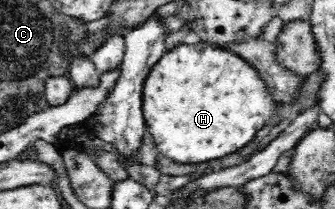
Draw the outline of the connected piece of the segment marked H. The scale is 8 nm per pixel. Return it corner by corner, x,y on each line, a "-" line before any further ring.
202,40
199,43
178,44
165,51
160,62
148,74
142,96
144,120
156,148
170,160
187,165
224,158
246,146
250,140
254,140
256,132
262,130
264,124
270,120
275,105
266,83
249,62
230,49
221,49

